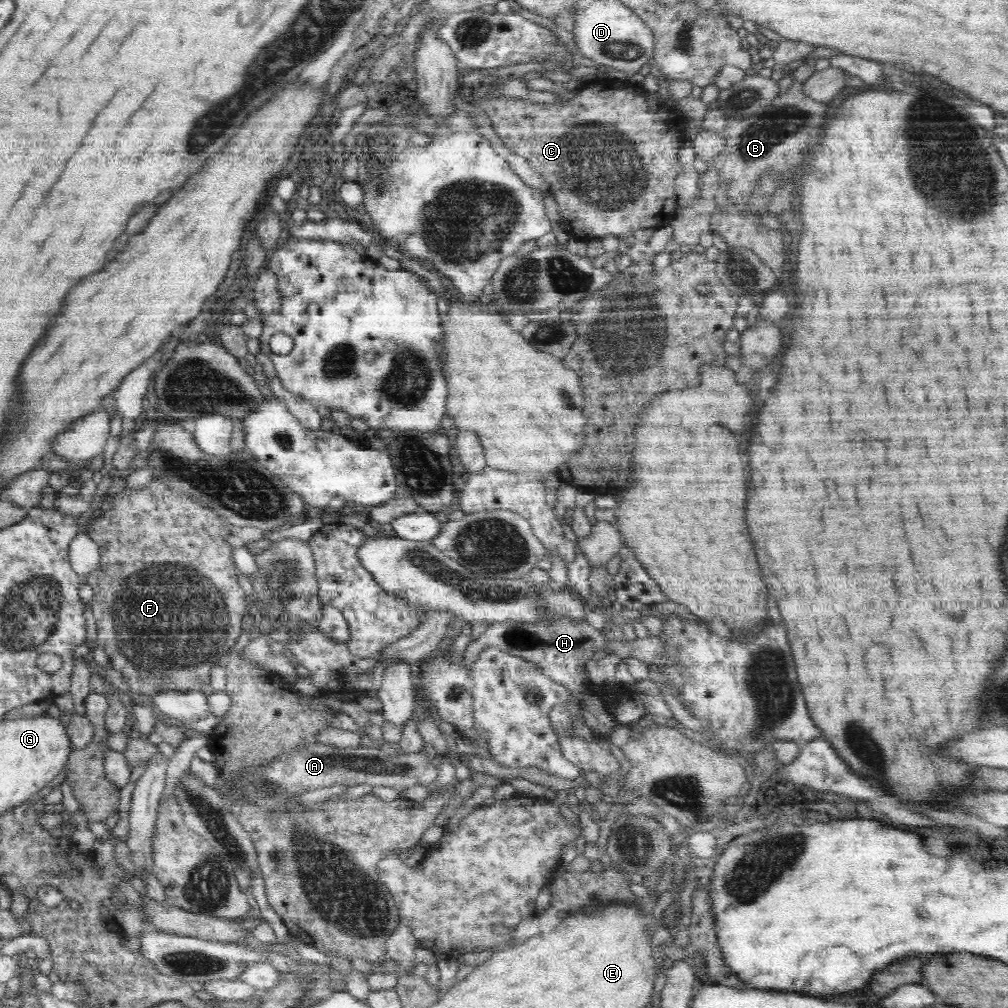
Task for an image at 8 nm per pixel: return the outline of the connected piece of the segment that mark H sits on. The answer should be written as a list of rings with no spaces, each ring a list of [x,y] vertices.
[[[556,615],[553,621],[544,621],[544,619],[536,622],[507,620],[489,625],[478,639],[470,642],[463,652],[463,665],[470,666],[484,649],[490,647],[522,657],[538,665],[544,671],[544,674],[547,674],[552,680],[564,685],[571,694],[575,695],[579,702],[584,702],[586,725],[592,726],[592,730],[596,730],[596,733],[608,734],[609,737],[617,722],[604,706],[604,702],[600,702],[600,698],[596,698],[596,696],[592,698],[592,694],[586,692],[584,687],[584,682],[586,682],[585,664],[594,660],[594,652],[603,649],[608,654],[618,655],[621,659],[630,656],[638,658],[647,665],[654,664],[662,671],[667,657],[663,649],[663,640],[657,636],[649,635],[649,637],[637,638],[631,641],[620,637],[620,641],[624,641],[623,643],[615,640],[616,637],[612,637],[606,631],[600,631],[592,627],[586,621],[572,621],[570,617],[562,615]]]

